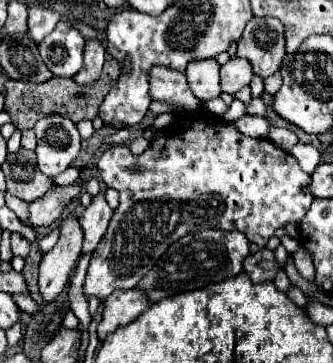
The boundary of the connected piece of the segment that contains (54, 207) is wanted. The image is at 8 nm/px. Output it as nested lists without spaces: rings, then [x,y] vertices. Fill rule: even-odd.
[[[79,178],[77,182],[69,184],[69,186],[61,186],[61,188],[53,188],[49,190],[43,198],[35,200],[29,204],[29,226],[31,228],[39,228],[39,226],[49,226],[53,222],[57,222],[59,218],[63,218],[67,206],[79,196],[79,192],[83,190],[85,182],[83,178]]]

